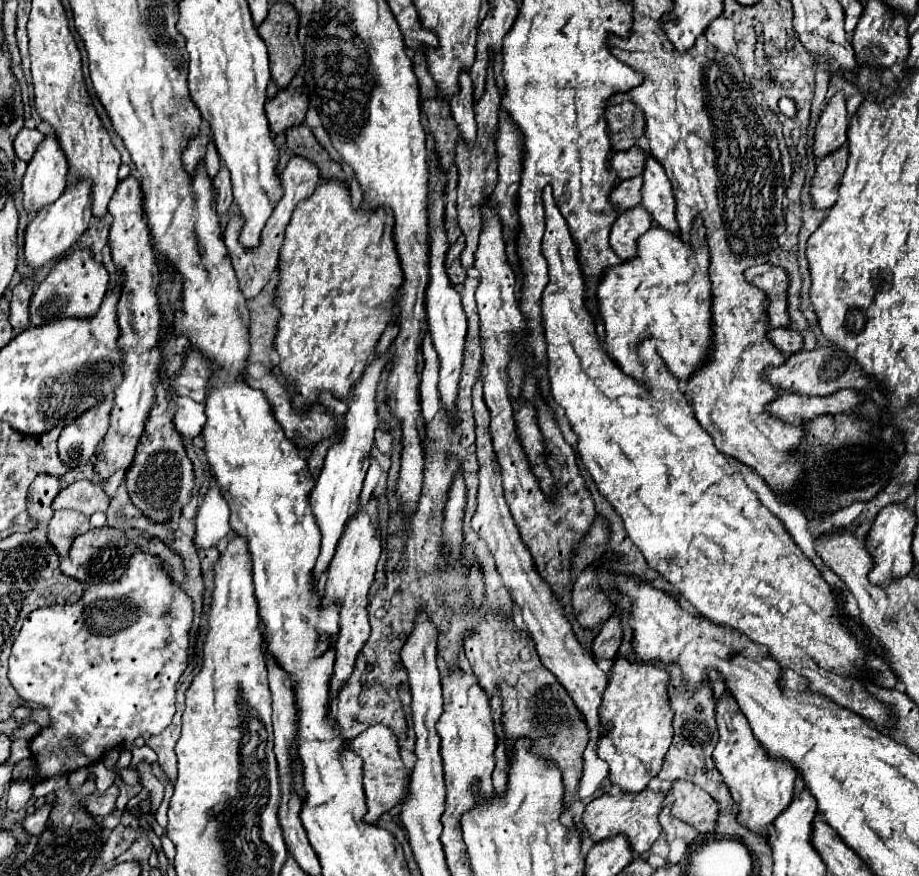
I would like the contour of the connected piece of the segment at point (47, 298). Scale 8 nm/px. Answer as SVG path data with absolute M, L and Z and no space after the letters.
M72 251L66 259L58 261L48 277L38 285L30 303L30 323L34 327L58 321L58 319L90 319L98 313L102 299L108 291L108 271L96 261L90 251Z

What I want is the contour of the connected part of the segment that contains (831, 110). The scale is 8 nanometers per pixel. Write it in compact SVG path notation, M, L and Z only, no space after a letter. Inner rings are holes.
M836 93L816 123L814 145L812 145L814 159L820 161L828 153L840 149L846 143L846 129L848 129L848 119L846 119L844 93Z

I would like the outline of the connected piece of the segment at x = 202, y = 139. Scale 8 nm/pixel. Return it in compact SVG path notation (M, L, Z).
M200 133L200 137L196 137L194 141L190 141L190 145L184 149L182 153L182 161L184 161L184 167L186 171L194 171L198 161L202 159L202 153L206 153L206 137L208 133Z

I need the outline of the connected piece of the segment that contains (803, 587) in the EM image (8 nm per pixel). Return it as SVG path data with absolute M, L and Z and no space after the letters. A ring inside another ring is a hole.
M550 187L544 189L544 209L546 233L542 239L542 253L548 261L550 281L542 293L542 331L546 339L550 393L554 403L566 411L570 427L578 435L576 447L582 463L592 475L600 495L604 495L622 517L632 543L642 551L648 565L676 585L700 615L736 629L750 641L768 647L770 657L778 661L780 667L790 667L798 675L808 677L810 691L830 697L834 703L870 719L876 727L890 727L892 721L886 707L866 693L860 681L860 671L850 679L834 679L838 677L838 671L846 669L860 655L864 665L864 653L850 629L838 621L844 611L834 603L830 593L832 587L792 541L782 521L760 503L758 495L750 491L742 475L730 467L726 457L716 449L712 437L694 417L694 409L680 391L678 379L658 357L654 339L650 337L638 345L646 383L626 375L618 363L606 355L602 339L594 327L594 317L588 309L586 277L580 269L578 247ZM852 683L862 687L862 701L860 697L858 701L846 701L844 695L850 691Z

